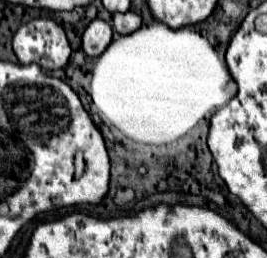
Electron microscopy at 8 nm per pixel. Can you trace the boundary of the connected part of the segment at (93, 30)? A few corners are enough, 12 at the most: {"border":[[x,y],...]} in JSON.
{"border":[[93,19],[83,33],[83,51],[99,57],[111,43],[113,29]]}

